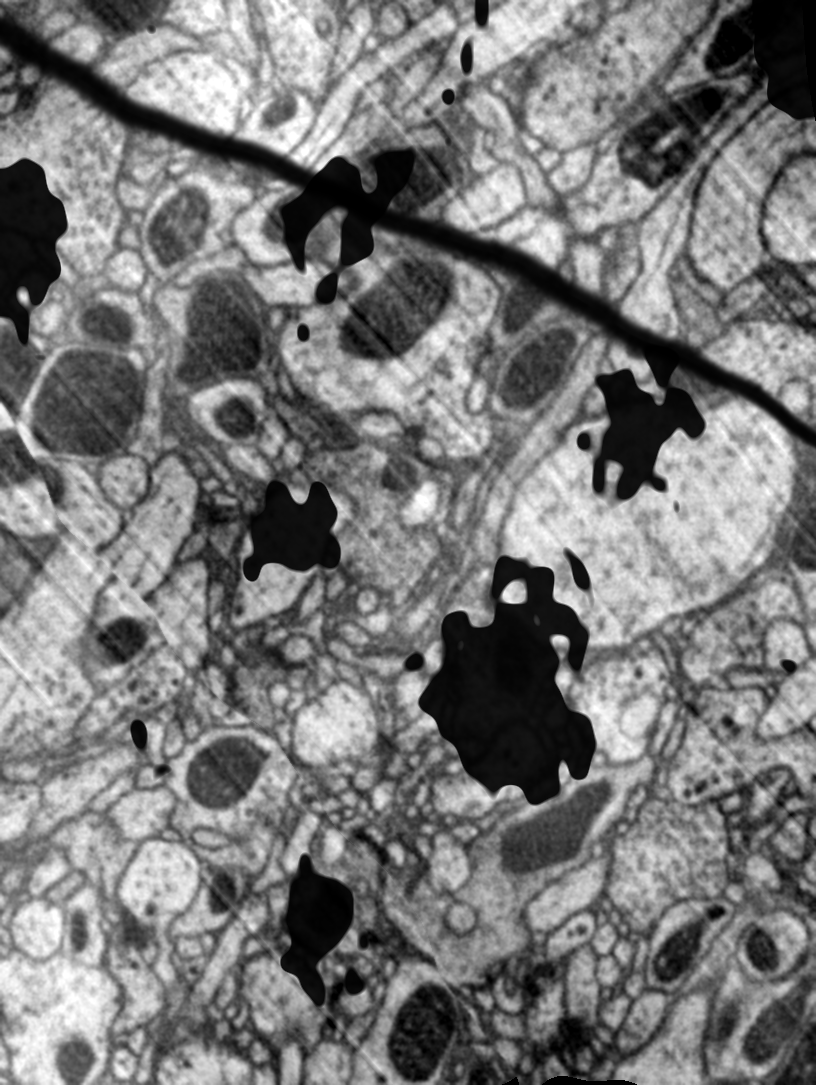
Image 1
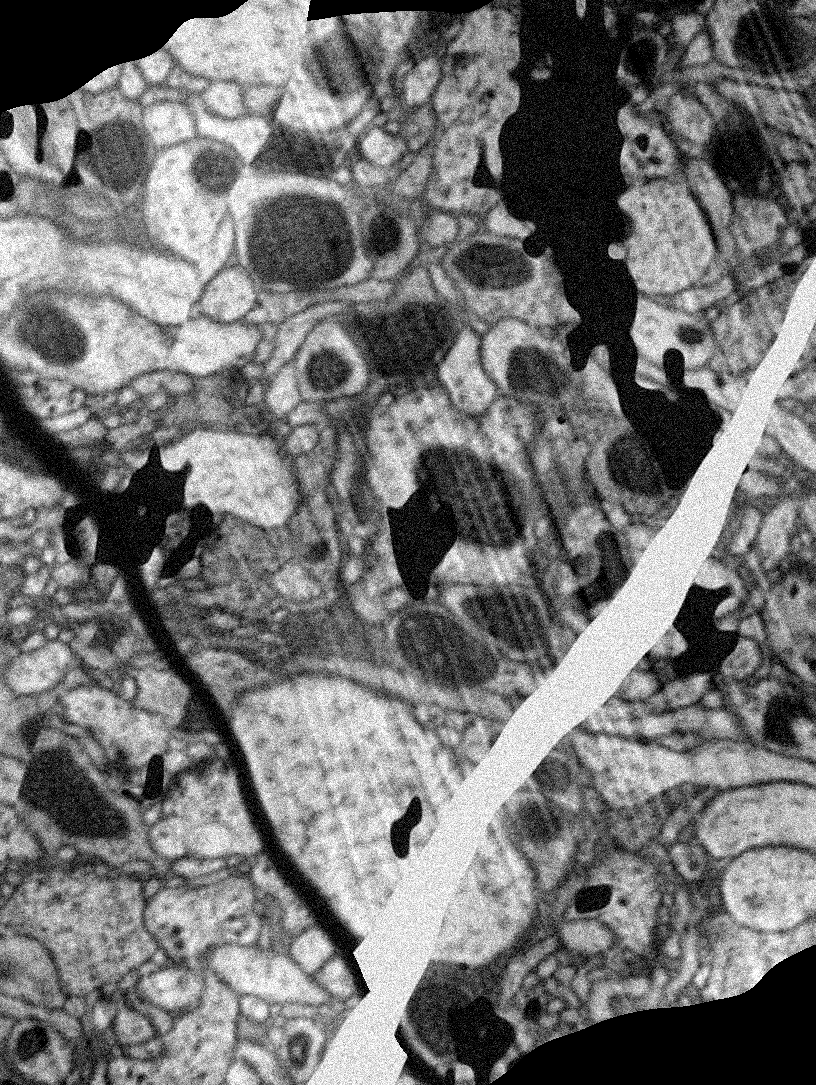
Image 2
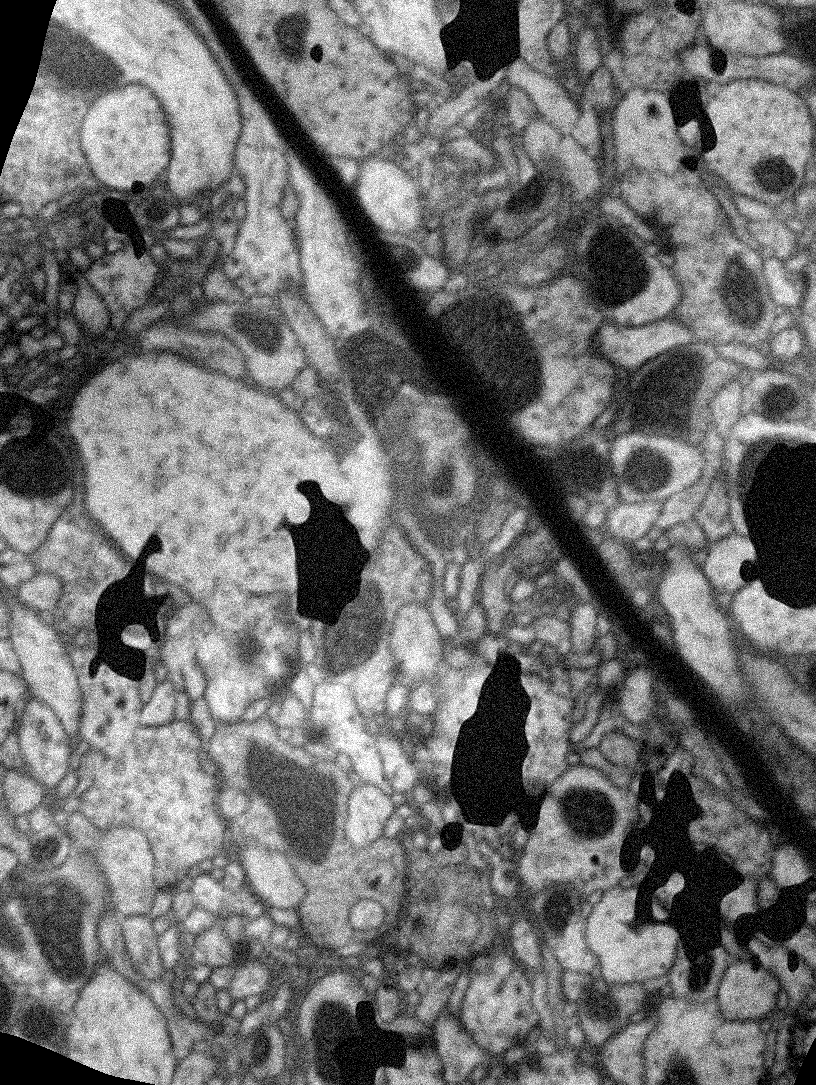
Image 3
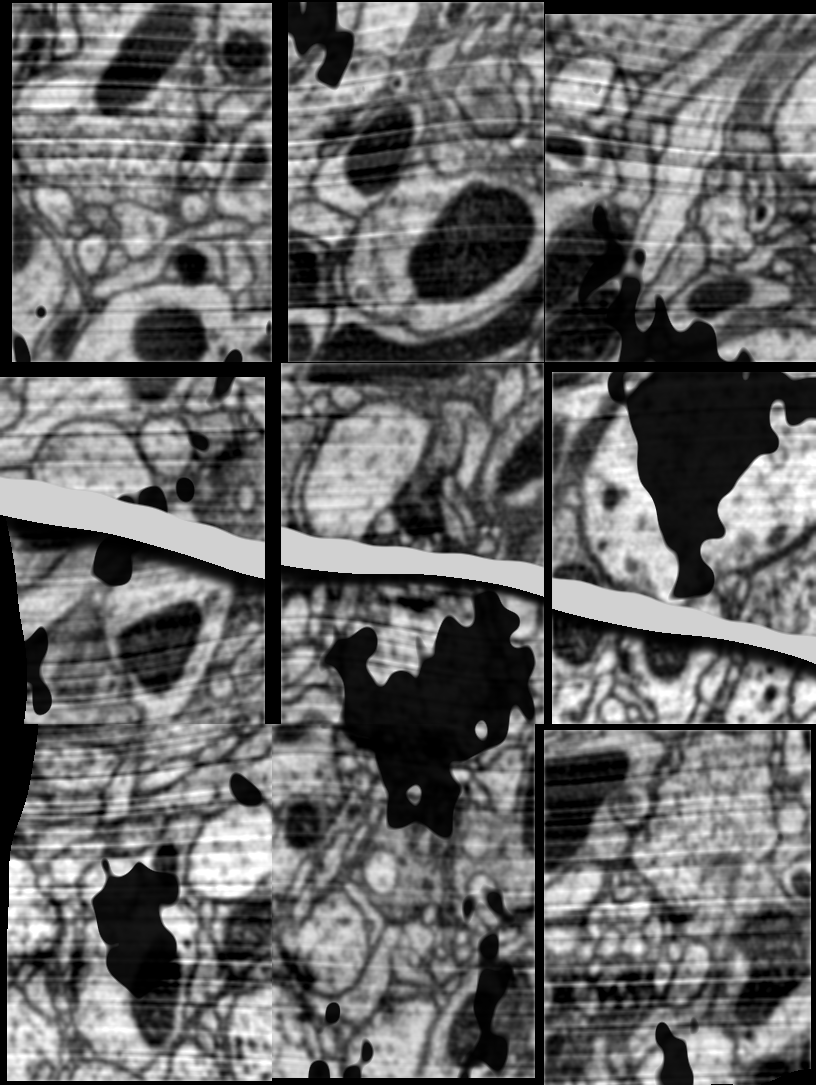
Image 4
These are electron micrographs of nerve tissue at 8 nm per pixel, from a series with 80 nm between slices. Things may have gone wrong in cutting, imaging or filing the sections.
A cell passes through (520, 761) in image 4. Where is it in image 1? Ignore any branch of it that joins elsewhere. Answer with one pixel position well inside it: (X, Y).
(448, 869)

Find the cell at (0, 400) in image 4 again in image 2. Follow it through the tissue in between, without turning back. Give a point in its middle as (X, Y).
(223, 98)

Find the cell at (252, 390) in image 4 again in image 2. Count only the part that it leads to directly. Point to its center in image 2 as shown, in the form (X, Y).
(281, 396)

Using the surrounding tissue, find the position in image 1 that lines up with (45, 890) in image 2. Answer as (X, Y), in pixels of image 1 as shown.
(621, 885)

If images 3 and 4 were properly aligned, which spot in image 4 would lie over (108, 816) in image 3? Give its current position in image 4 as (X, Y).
(751, 842)

